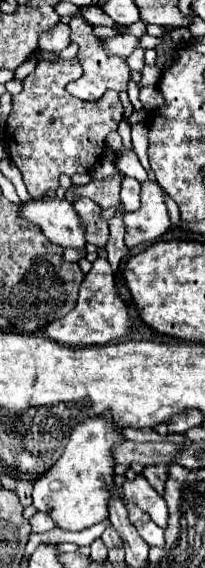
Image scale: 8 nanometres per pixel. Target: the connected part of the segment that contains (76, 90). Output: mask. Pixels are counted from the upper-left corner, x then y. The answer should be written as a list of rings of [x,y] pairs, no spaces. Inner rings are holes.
[[[71,18],[69,28],[71,28],[71,42],[75,42],[75,44],[79,46],[77,60],[79,60],[81,66],[83,66],[83,76],[67,86],[69,94],[73,94],[73,96],[79,98],[79,100],[97,102],[99,98],[103,98],[103,94],[105,94],[107,90],[125,92],[125,90],[127,90],[127,84],[129,84],[129,80],[131,80],[131,68],[127,66],[127,58],[107,54],[107,52],[103,50],[101,38],[93,34],[93,26],[91,26],[91,24],[87,24],[87,22],[83,22],[83,20]]]

